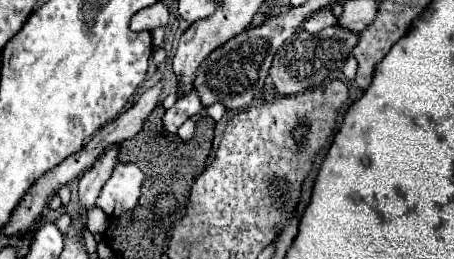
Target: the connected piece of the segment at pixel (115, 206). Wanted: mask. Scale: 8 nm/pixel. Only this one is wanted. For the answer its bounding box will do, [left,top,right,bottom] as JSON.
[96,163,142,215]

